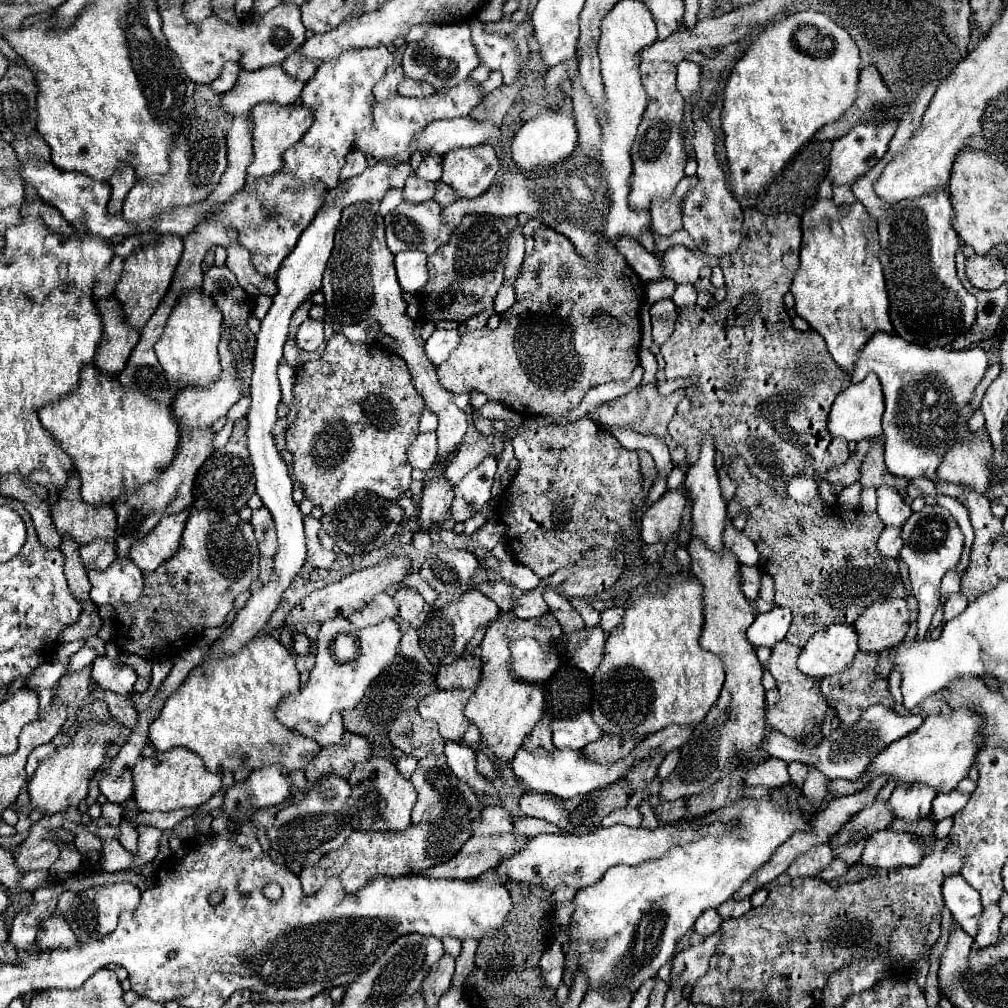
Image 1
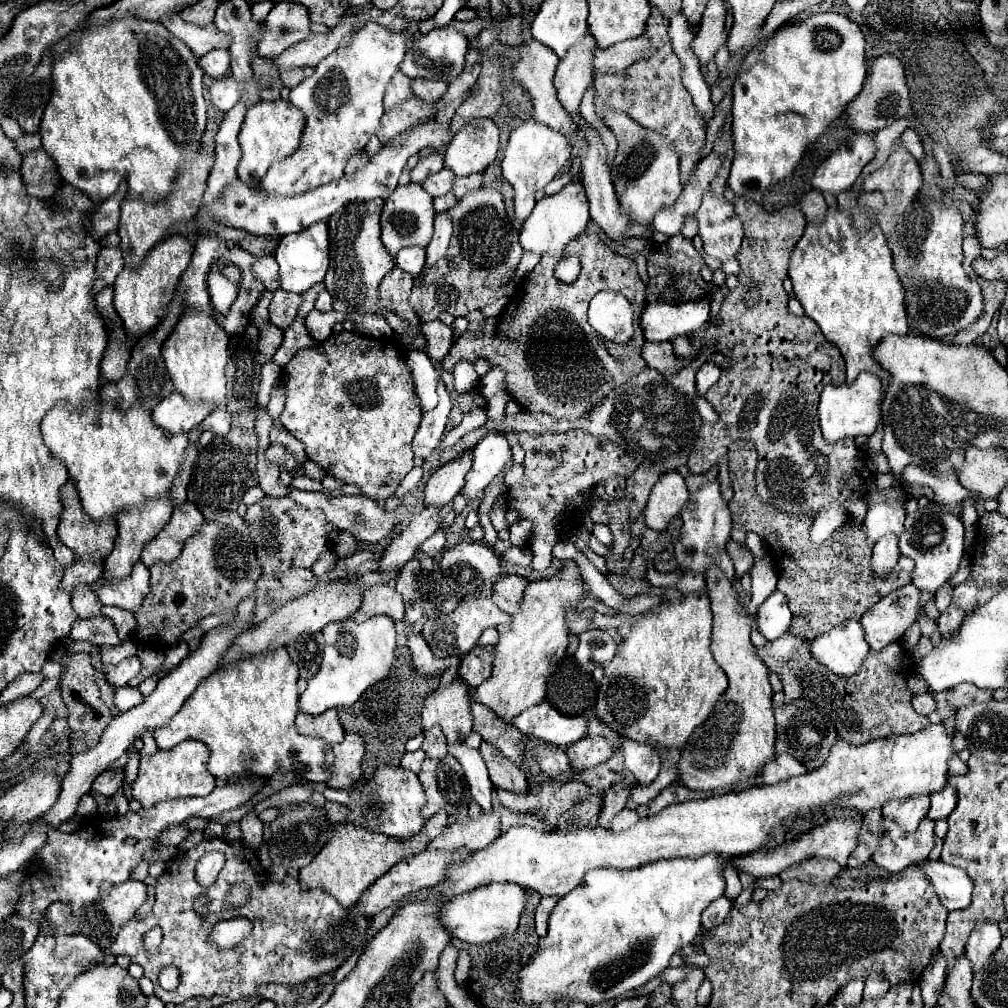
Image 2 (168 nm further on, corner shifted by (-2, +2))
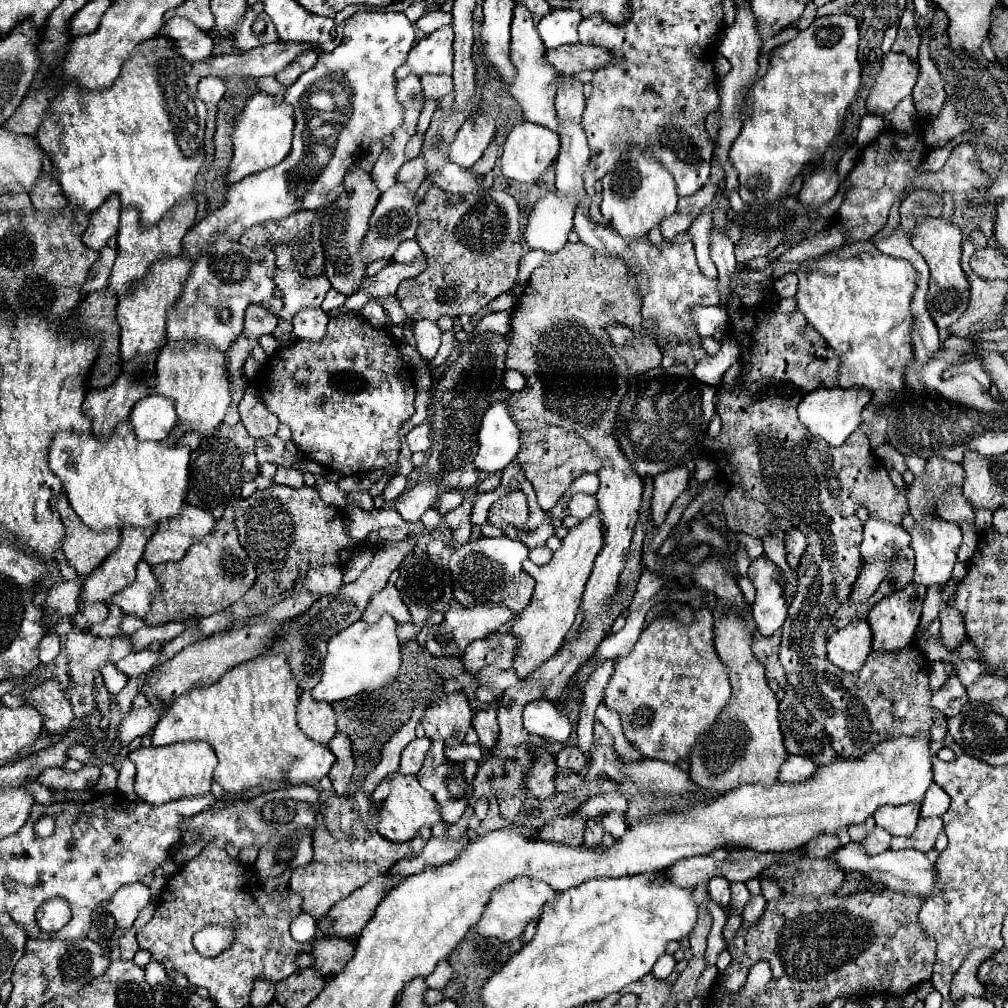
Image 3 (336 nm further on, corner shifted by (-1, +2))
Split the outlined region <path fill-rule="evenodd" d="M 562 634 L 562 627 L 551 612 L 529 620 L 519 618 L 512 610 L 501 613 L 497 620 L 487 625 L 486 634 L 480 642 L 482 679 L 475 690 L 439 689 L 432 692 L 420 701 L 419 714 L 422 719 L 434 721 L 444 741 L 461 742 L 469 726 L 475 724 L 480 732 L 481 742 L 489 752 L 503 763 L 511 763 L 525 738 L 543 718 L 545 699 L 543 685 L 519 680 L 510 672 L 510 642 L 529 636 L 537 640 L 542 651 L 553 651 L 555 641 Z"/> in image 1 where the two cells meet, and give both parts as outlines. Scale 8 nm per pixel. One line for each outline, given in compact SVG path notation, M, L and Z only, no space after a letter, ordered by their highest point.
M508 610L487 625L486 634L479 645L482 649L479 656L482 659L482 679L468 699L464 714L471 724L478 727L481 742L503 763L511 763L525 738L543 718L545 705L543 685L519 680L510 672L510 642L529 636L537 640L542 651L553 651L555 641L562 634L562 627L551 612L525 620Z
M439 689L420 701L419 714L434 721L444 741L461 742L471 725L464 709L472 694L470 689Z

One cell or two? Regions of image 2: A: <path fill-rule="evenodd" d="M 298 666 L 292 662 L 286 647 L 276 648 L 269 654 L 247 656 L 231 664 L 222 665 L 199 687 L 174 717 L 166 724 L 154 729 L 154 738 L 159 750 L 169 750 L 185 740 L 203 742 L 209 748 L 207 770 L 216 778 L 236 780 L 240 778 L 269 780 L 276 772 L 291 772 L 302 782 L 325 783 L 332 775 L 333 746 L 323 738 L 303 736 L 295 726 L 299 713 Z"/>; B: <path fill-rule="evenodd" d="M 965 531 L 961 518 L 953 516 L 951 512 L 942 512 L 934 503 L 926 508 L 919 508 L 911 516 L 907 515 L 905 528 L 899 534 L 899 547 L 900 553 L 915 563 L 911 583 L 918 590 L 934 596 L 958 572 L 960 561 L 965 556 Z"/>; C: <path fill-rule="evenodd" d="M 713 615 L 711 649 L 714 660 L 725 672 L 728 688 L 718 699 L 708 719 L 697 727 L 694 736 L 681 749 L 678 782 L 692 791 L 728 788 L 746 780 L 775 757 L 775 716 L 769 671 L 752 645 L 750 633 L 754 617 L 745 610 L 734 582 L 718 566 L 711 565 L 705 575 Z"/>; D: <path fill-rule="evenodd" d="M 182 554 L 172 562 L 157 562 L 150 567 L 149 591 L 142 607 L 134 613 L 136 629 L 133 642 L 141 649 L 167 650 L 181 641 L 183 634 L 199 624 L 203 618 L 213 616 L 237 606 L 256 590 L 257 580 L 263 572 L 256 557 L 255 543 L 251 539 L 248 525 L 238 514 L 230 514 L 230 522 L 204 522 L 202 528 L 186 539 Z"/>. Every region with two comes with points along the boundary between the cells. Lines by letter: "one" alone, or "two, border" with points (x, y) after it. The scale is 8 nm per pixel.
A: one
B: one
C: one
D: one

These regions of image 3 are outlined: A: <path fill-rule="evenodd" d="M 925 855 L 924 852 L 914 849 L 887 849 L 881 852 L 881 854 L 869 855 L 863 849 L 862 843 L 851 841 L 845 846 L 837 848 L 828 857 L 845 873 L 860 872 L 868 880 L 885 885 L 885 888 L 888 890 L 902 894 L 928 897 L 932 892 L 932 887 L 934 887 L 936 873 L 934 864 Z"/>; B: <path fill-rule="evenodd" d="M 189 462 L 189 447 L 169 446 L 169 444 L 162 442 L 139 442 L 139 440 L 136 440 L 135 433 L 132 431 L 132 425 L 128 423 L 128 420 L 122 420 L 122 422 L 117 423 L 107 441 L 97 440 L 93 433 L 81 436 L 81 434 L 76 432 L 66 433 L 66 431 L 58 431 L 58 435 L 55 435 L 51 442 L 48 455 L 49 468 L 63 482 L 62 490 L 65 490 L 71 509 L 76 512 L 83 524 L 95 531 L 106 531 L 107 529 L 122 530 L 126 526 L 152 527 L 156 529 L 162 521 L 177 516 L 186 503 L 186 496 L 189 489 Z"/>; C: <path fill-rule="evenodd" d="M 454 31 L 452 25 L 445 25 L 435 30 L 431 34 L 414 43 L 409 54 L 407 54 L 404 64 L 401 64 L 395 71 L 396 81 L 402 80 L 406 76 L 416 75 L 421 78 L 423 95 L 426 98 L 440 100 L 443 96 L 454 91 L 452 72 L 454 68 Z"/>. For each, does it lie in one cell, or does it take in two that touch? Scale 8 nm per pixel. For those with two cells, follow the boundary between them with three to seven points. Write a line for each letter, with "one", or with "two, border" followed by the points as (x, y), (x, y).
A: one
B: one
C: two, border (451, 75), (428, 72), (419, 76)

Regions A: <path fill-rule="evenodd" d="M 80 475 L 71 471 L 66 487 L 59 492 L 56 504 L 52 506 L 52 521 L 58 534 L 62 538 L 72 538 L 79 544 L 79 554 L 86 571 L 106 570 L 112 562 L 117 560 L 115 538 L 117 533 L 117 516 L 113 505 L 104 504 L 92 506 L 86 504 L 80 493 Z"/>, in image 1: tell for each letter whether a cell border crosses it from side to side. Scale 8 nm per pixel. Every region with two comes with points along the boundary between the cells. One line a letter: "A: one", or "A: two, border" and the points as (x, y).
A: two, border (114, 541), (97, 537), (79, 546)

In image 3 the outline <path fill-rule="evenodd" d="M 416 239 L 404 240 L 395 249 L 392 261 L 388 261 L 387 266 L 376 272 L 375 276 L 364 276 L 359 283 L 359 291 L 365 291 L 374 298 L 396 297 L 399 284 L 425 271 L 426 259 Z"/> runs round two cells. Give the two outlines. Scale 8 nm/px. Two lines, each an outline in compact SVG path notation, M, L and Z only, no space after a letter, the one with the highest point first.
M416 239L404 240L399 247L395 249L395 253L392 256L392 261L401 263L403 265L409 265L423 258L424 252L421 250L419 243Z
M421 258L409 265L403 265L395 261L388 261L387 266L376 272L375 276L364 276L359 283L359 291L365 291L374 298L391 298L396 297L397 287L399 284L425 271L426 259Z

